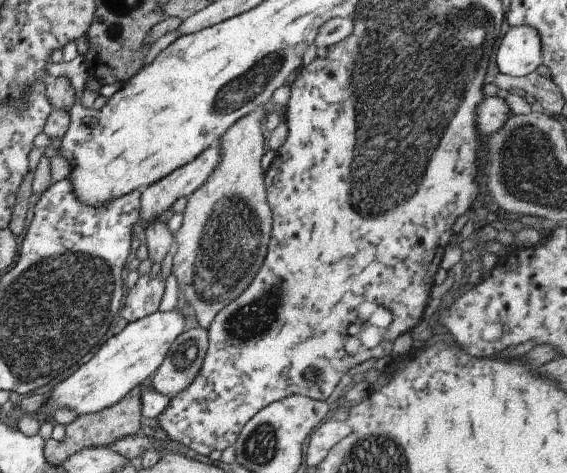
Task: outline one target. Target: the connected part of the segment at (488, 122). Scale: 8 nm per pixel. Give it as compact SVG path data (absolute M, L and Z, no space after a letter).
M486 97L477 110L479 134L489 135L498 132L512 115L506 99Z

